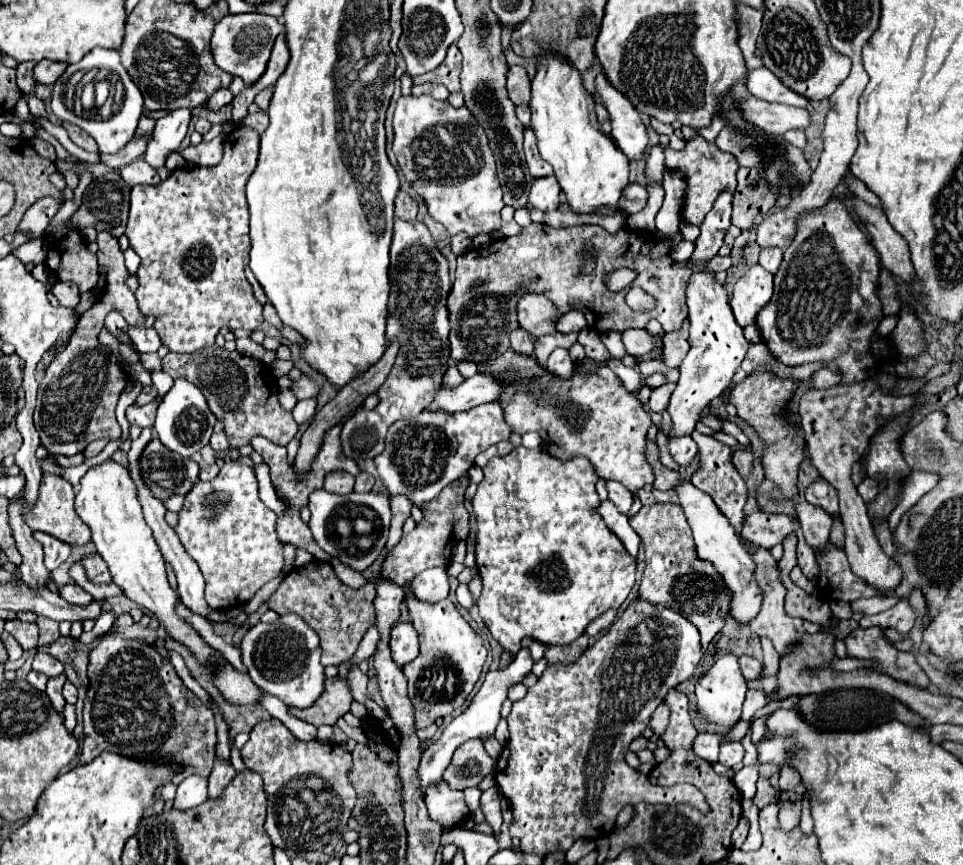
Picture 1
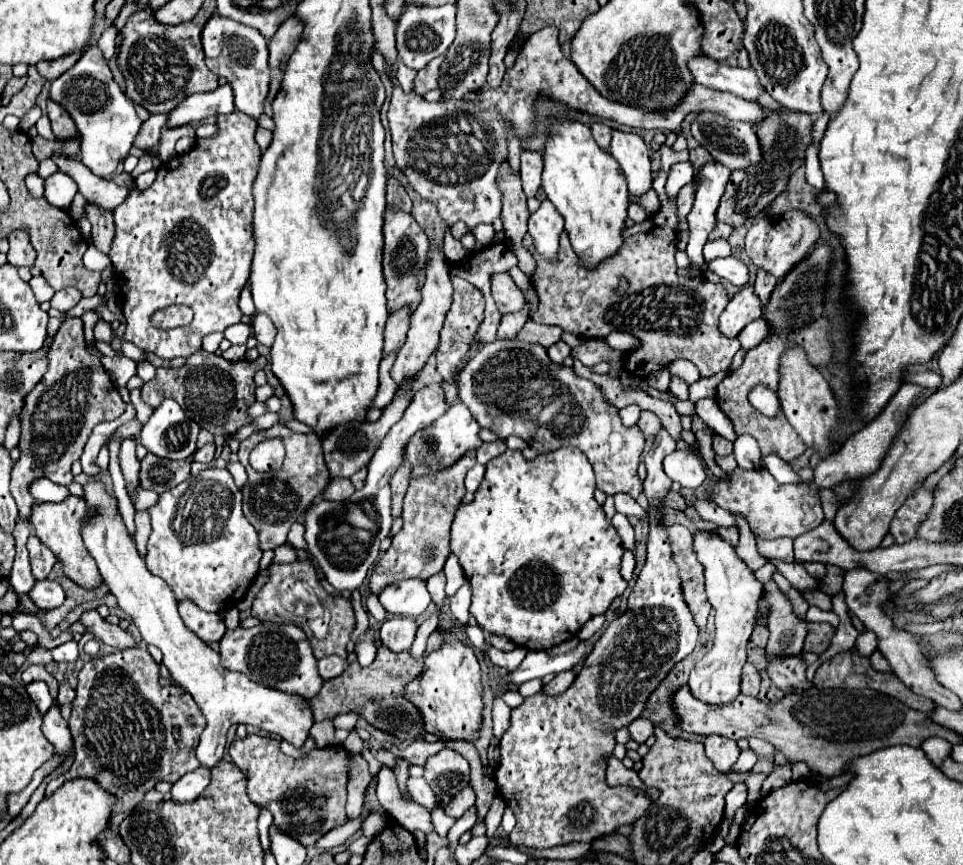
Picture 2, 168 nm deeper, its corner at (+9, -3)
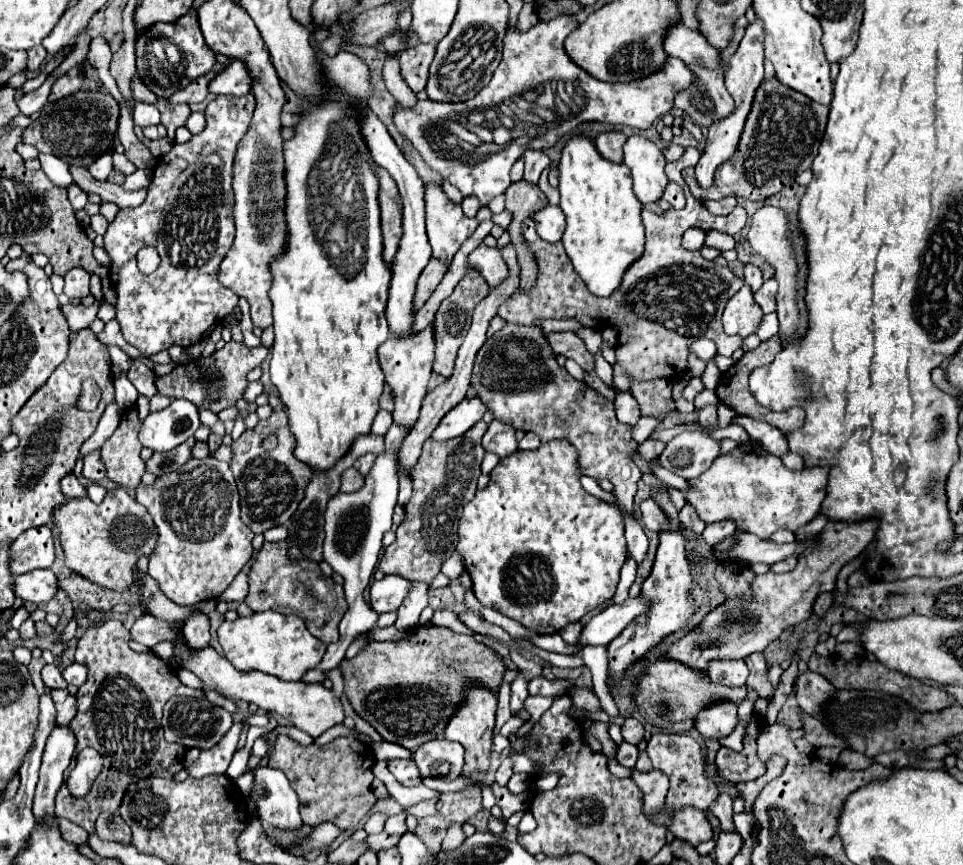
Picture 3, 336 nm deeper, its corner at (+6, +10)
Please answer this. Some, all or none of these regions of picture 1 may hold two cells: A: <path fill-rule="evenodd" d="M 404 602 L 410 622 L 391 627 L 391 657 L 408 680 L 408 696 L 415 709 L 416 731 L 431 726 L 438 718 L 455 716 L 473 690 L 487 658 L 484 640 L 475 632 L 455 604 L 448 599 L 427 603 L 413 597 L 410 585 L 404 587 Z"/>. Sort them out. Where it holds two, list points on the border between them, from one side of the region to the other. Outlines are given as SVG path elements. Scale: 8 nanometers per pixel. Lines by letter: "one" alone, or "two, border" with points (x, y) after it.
A: two, border (411, 620), (413, 628), (417, 633), (419, 651), (403, 668)

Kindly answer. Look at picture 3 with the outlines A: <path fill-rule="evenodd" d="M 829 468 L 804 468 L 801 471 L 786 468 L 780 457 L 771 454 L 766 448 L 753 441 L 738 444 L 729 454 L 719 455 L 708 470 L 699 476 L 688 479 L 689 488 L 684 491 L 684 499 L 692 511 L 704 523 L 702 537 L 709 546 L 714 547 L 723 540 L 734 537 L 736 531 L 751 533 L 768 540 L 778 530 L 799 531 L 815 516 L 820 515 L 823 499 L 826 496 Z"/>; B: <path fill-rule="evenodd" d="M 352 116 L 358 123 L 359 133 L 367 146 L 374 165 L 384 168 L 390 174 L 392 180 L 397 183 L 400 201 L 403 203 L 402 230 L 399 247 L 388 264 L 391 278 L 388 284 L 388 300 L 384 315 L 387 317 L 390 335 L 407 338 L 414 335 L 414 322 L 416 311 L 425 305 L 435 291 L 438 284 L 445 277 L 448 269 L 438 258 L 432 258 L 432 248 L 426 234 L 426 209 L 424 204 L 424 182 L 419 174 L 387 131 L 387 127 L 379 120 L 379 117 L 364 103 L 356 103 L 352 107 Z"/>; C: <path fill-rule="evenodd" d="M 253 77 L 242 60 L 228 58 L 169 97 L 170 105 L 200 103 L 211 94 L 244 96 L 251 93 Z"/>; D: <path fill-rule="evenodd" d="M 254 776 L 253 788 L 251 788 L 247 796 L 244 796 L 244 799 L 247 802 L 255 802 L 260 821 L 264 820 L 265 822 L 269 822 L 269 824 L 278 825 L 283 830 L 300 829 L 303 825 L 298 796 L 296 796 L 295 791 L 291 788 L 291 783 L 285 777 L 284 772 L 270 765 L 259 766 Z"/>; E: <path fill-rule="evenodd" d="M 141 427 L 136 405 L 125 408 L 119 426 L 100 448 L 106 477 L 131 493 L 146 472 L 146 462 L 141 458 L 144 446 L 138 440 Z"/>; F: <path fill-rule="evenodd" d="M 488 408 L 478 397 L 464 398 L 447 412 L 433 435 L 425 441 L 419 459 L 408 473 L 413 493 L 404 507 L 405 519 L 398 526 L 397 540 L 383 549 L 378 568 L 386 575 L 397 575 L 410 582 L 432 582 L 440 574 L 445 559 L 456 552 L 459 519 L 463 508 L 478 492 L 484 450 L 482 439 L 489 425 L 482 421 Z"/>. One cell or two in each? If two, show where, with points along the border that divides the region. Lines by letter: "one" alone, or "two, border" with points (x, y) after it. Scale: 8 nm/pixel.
A: two, border (705, 525), (729, 519), (735, 525), (736, 530)
B: two, border (431, 256), (416, 280), (413, 297), (415, 311)
C: two, border (234, 60), (209, 83), (210, 93)
D: one
E: one
F: two, border (481, 421), (477, 421), (456, 437), (441, 440), (430, 438)

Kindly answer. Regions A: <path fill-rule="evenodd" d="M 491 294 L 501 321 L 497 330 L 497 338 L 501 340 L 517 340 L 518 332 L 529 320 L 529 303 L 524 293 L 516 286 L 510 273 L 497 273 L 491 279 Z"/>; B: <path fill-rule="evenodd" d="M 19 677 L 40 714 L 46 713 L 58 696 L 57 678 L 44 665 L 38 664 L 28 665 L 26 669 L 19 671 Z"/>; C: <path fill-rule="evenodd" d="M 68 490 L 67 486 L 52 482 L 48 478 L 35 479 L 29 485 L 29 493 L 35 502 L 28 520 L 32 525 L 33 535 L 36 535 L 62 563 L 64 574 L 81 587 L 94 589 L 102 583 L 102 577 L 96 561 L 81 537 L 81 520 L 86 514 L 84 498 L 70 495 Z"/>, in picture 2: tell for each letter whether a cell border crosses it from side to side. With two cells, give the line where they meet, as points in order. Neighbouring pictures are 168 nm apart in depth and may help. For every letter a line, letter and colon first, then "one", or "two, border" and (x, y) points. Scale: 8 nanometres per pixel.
A: two, border (527, 302), (519, 311), (501, 316)
B: two, border (25, 684), (31, 680), (41, 680), (47, 686), (49, 695), (54, 700)
C: two, border (70, 495), (56, 502), (35, 502)

